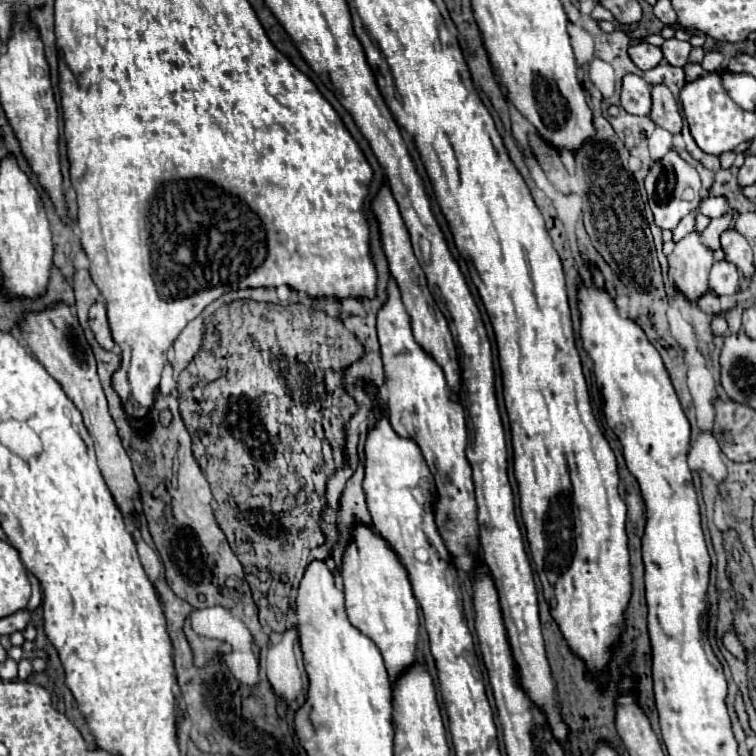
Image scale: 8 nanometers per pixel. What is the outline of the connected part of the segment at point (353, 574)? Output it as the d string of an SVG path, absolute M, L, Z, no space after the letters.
M358 520L350 530L340 576L344 580L346 614L350 624L378 646L390 680L398 678L416 660L418 650L418 602L412 594L404 564L390 542L378 534L374 526Z

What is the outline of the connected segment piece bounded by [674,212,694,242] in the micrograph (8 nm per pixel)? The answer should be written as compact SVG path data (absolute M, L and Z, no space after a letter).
M694 212L688 214L686 218L682 218L682 222L674 228L674 242L680 242L686 234L690 234L694 230Z

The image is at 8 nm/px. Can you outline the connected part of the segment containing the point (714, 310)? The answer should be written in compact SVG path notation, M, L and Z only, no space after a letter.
M710 292L698 300L698 308L700 308L704 314L712 314L712 316L720 316L720 314L722 314L720 300L718 300L714 294L710 294Z

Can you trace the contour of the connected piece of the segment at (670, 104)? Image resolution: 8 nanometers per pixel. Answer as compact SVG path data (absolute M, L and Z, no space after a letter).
M656 84L652 88L652 112L650 118L668 130L670 134L680 134L682 132L682 116L678 110L678 102L664 84Z

